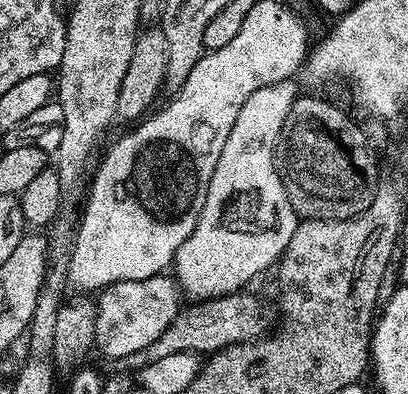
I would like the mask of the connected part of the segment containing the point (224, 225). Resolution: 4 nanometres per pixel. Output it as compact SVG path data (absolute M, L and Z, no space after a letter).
M291 78L262 86L247 98L242 110L238 111L238 118L230 130L230 138L226 138L226 146L222 146L218 166L214 166L214 178L210 178L206 202L202 206L202 214L198 214L196 228L176 251L174 279L181 293L185 297L193 296L193 301L213 300L216 296L247 289L248 283L259 272L266 271L268 267L269 271L279 261L294 234L298 217L290 206L290 198L286 198L286 190L276 168L276 142L280 139L286 114L290 114L290 106L298 95L295 82Z

